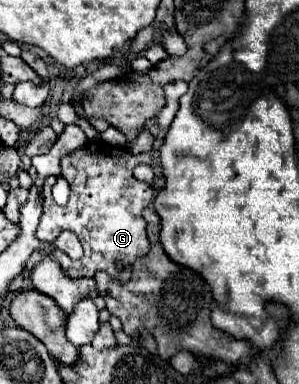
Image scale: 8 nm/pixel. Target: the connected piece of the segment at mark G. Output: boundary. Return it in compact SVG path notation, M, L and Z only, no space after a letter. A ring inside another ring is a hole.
M90 140L84 148L62 158L62 178L70 184L70 200L66 206L58 206L50 194L56 178L48 178L44 184L44 214L36 234L40 242L48 244L52 244L62 230L72 230L80 238L84 248L84 256L80 260L70 260L60 250L52 252L68 276L94 276L102 270L124 282L130 278L134 260L148 254L150 242L146 236L146 220L142 218L142 210L152 202L154 190L146 182L138 182L132 176L132 168L140 162L150 164L150 160L150 154L134 156L128 148L110 146L102 140ZM116 262L122 262L124 268L118 270Z

